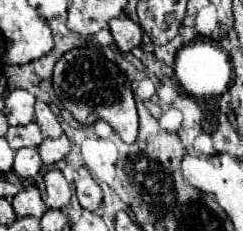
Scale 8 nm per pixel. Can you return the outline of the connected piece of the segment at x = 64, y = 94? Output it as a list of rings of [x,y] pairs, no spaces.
[[[78,47],[78,49],[64,53],[54,67],[52,85],[64,109],[70,111],[78,123],[92,125],[98,119],[102,119],[120,135],[124,143],[136,141],[138,113],[136,113],[136,103],[134,103],[134,95],[130,89],[130,81],[100,51],[92,47]]]

